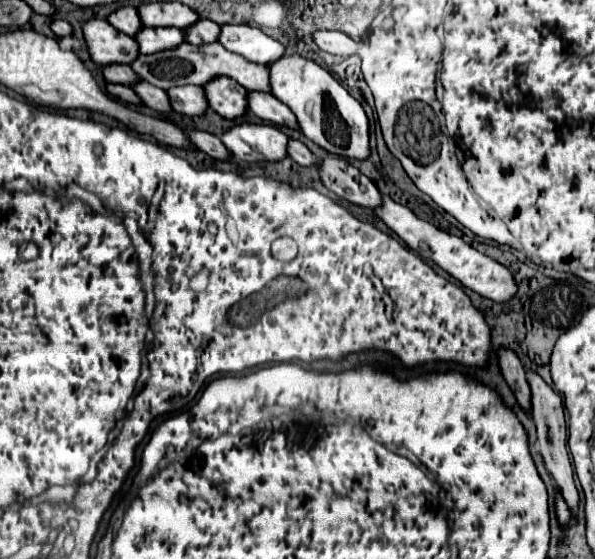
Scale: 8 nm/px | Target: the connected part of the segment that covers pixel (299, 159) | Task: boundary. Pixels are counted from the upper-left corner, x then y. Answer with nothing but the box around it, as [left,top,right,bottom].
[289,141,315,167]

